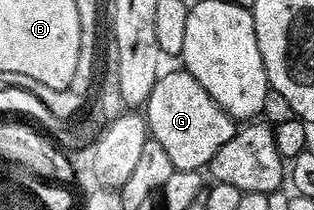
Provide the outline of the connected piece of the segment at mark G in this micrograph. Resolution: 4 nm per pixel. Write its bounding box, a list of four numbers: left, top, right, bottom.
[144,70,236,171]

